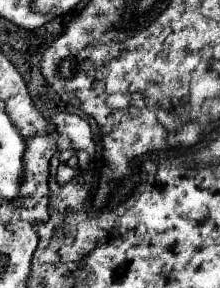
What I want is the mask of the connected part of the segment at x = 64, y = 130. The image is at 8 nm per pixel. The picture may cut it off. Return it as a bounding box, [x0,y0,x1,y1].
[49,112,95,154]

